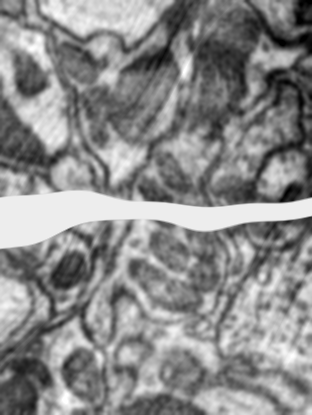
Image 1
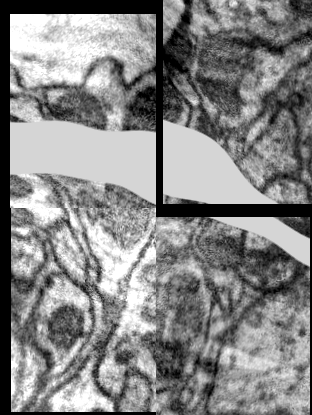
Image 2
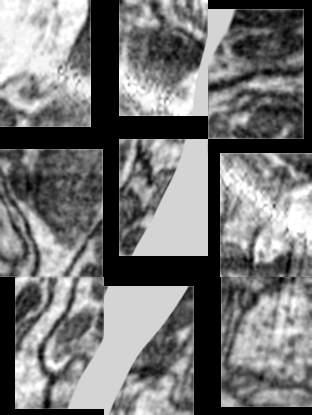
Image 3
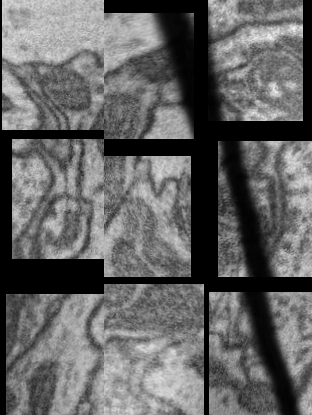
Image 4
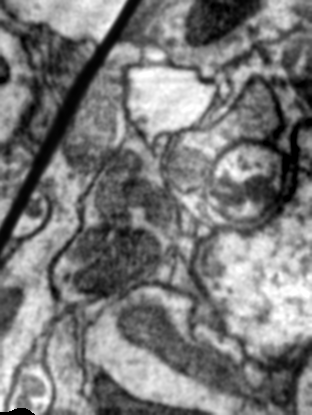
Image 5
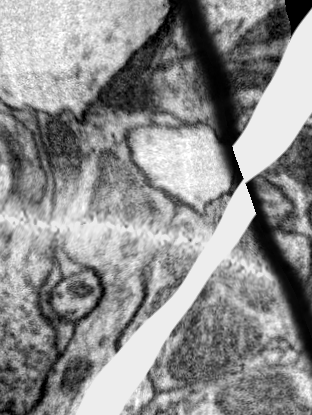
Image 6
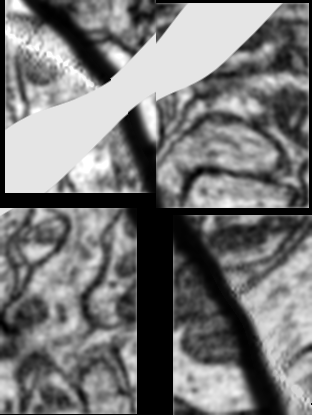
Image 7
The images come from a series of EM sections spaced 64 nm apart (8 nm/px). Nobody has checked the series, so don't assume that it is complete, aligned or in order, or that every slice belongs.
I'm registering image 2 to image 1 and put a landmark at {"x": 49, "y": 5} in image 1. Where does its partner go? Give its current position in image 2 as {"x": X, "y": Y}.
{"x": 36, "y": 72}

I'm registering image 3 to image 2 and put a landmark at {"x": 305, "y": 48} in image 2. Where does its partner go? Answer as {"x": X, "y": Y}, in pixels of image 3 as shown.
{"x": 238, "y": 97}

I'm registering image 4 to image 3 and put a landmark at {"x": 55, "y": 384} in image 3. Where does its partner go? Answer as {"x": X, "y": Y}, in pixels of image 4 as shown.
{"x": 103, "y": 364}

